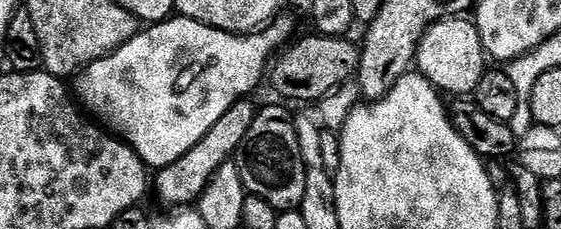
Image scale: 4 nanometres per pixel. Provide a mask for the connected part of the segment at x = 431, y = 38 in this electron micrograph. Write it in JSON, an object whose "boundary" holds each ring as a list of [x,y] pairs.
{"boundary":[[[455,16],[432,24],[418,45],[417,73],[424,75],[443,95],[473,95],[476,84],[480,84],[487,69],[486,52],[482,49],[479,32],[469,17]]]}

